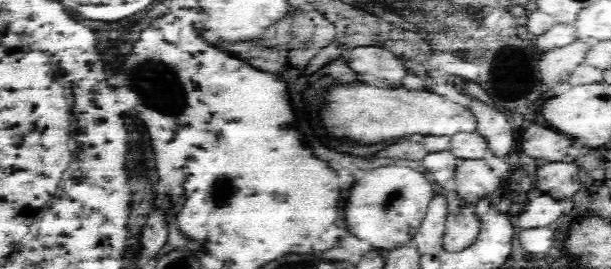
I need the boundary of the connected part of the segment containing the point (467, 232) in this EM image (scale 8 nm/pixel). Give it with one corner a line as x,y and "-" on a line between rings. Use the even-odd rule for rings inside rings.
473,205
459,207
457,213
451,213
447,217
447,229
443,247
447,251
463,251
471,241
477,239
479,233
479,219

